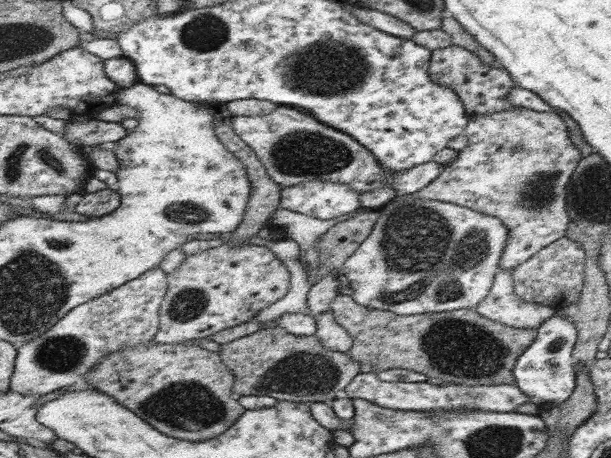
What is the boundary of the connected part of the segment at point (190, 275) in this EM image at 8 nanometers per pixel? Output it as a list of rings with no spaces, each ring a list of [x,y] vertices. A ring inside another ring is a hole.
[[[222,243],[216,248],[187,254],[182,266],[169,274],[170,293],[162,306],[162,327],[158,343],[184,343],[190,339],[209,338],[214,333],[254,320],[260,310],[276,303],[290,290],[290,271],[266,246]]]

